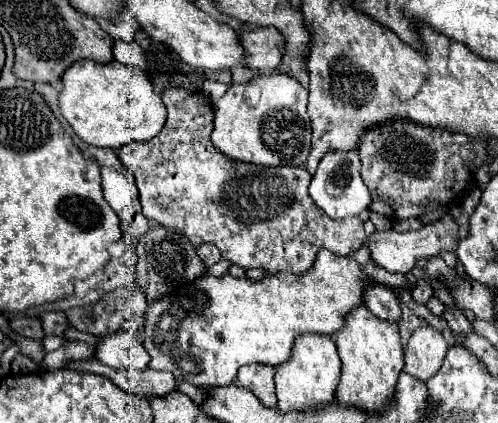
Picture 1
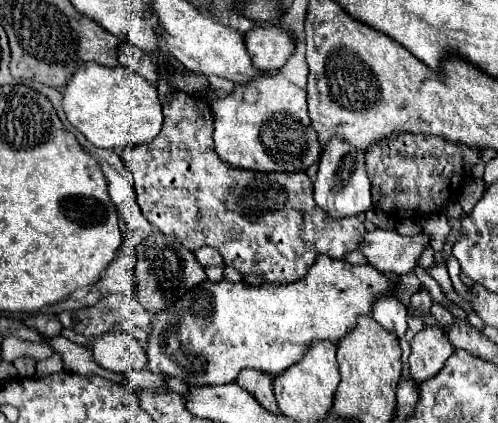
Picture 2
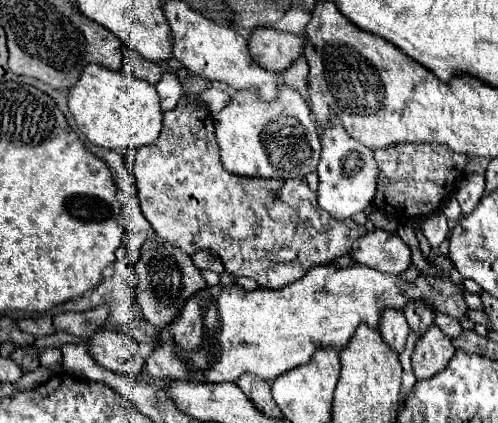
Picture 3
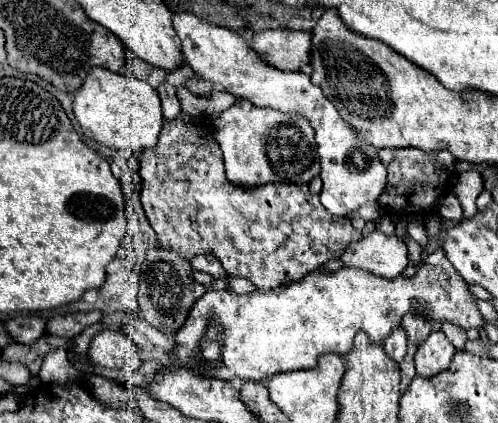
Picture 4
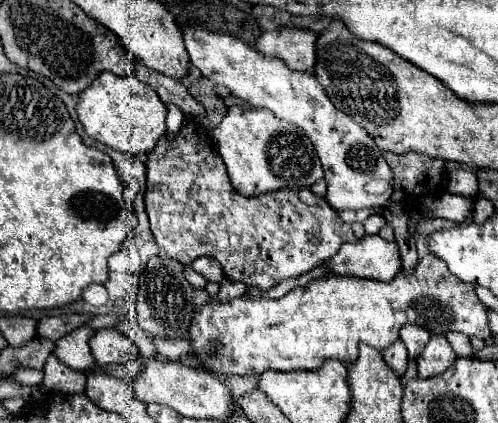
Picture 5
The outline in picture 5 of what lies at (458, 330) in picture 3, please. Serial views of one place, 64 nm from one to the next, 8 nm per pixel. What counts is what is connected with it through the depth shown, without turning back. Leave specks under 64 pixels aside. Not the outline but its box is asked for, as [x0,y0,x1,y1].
[446,332,474,358]

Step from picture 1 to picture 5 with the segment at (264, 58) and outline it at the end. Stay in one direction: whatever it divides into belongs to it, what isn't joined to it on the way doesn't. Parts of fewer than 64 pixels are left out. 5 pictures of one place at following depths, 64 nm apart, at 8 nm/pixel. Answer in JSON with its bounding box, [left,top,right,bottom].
[256,28,316,70]

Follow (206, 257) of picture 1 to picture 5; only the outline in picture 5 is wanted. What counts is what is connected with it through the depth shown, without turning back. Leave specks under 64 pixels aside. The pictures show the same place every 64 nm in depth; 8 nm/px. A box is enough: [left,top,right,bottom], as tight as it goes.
[192,258,224,282]

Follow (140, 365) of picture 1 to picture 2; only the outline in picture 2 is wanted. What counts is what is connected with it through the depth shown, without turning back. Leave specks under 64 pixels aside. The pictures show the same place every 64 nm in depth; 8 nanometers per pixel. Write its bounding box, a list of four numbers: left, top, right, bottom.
[92,334,146,372]

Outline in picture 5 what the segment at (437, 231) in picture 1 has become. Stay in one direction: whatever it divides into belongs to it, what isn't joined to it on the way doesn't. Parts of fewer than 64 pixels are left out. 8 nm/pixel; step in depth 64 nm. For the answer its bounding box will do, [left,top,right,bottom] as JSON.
[326,234,400,282]

